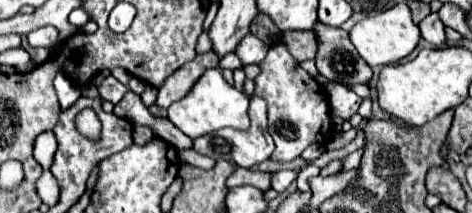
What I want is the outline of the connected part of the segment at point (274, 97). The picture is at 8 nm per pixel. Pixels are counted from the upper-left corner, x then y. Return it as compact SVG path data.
M284 44L270 46L266 58L258 66L260 66L260 74L254 80L256 82L254 96L260 96L268 104L268 132L276 142L276 150L270 158L274 162L290 162L298 158L304 152L304 148L310 146L312 142L326 144L328 138L332 136L332 124L330 124L330 112L328 112L328 100L326 100L324 88L304 68L300 68L300 64L290 56Z

